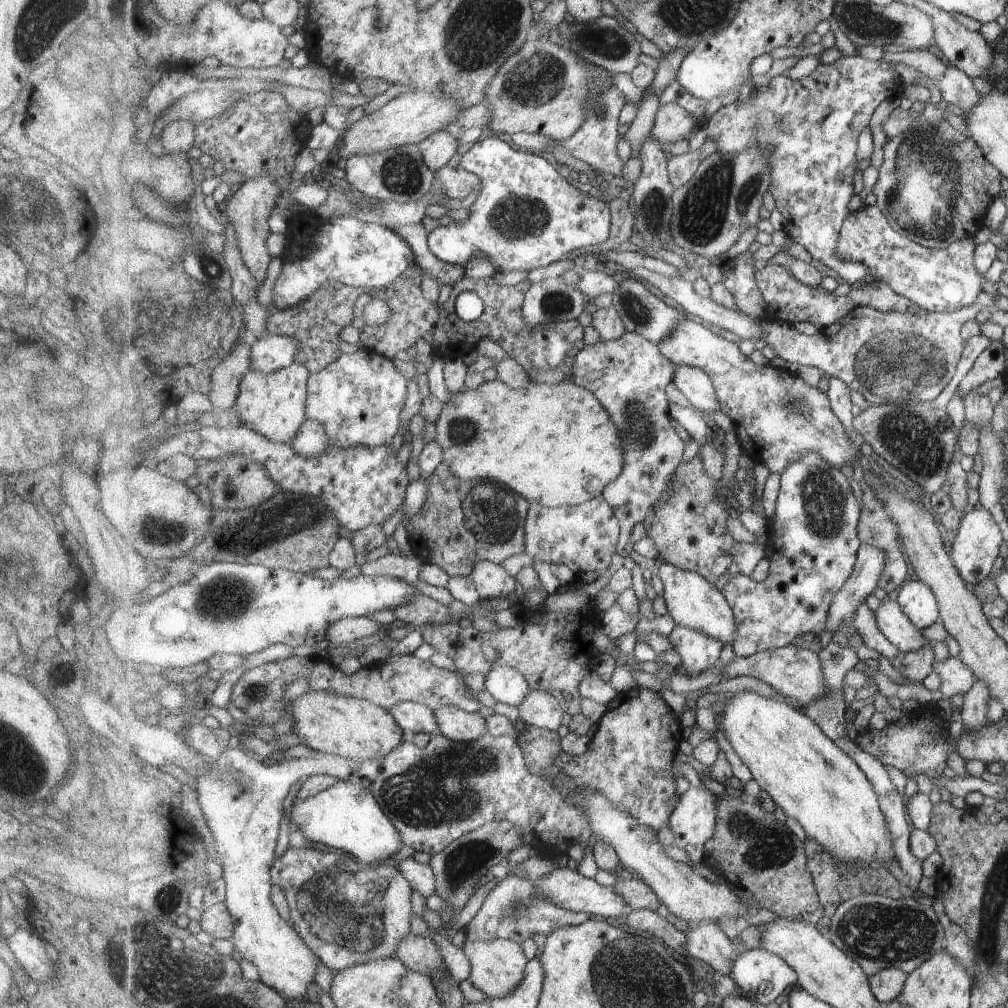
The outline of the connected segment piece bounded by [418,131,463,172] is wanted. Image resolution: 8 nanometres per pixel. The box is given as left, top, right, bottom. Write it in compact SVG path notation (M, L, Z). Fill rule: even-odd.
M444 131L434 133L430 138L420 143L418 148L421 150L421 155L424 156L428 168L434 172L445 166L455 154L463 151L457 145L457 140L449 132Z

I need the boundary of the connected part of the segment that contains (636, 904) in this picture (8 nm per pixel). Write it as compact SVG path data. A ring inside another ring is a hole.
M623 868L618 872L613 886L617 895L620 895L630 909L659 910L662 905L657 894L636 871Z

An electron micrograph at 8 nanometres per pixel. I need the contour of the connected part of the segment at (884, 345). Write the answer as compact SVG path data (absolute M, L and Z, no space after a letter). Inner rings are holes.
M643 267L635 268L633 275L659 289L667 298L674 300L675 304L682 306L691 317L701 320L704 324L721 326L740 339L758 341L763 338L765 343L770 344L777 356L783 361L816 367L825 376L839 378L849 386L851 391L861 392L863 398L871 405L901 404L915 400L923 403L937 402L937 396L945 394L945 387L949 386L949 382L953 382L955 370L963 358L963 348L966 344L962 336L963 328L970 321L976 320L983 310L987 308L991 308L993 312L997 310L994 298L987 292L982 293L978 302L970 308L963 308L953 313L929 313L925 317L905 315L899 312L885 313L872 307L859 306L849 312L840 324L829 326L828 330L819 331L813 336L807 336L807 334L801 334L791 324L772 321L769 318L755 320L741 310L736 312L729 308L723 308L710 298L702 298L694 290L693 283L682 277L663 276L663 274Z

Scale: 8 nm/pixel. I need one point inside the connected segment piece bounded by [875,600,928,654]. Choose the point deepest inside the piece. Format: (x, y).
(896, 626)

